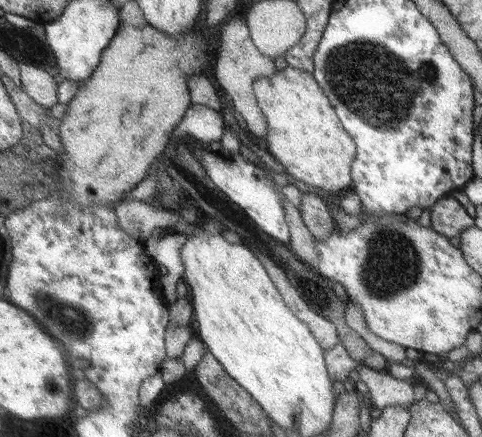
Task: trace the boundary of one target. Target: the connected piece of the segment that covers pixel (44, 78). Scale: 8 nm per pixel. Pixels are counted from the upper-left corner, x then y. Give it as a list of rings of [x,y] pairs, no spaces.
[[[24,63],[18,64],[18,70],[22,88],[39,106],[50,109],[58,103],[59,81],[53,75]]]

